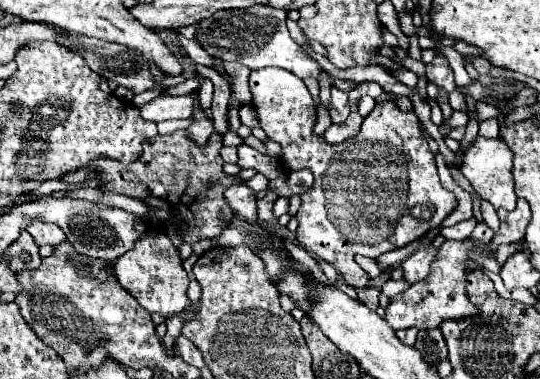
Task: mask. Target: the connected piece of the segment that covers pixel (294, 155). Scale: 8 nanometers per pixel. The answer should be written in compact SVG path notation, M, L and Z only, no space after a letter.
M276 67L258 69L250 73L250 91L254 97L252 105L258 113L260 127L264 129L268 139L282 145L280 167L284 171L310 169L314 175L314 185L308 189L308 193L300 195L302 205L296 213L296 239L306 251L334 265L346 285L354 289L368 285L368 277L362 277L362 269L354 259L358 253L376 259L386 251L406 247L426 235L436 225L442 225L442 221L452 213L456 197L440 185L436 161L426 139L422 137L416 113L400 111L396 105L396 95L382 93L380 97L376 97L376 105L372 113L362 121L358 135L344 141L342 145L330 145L324 137L314 135L316 109L312 95L308 93L300 77Z

